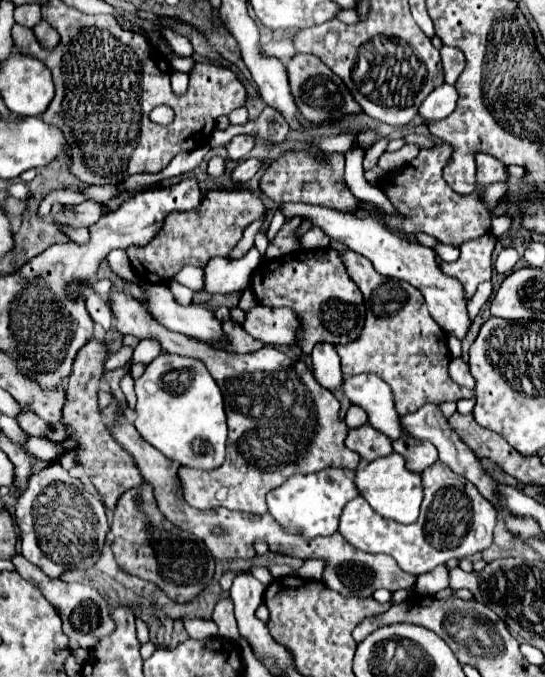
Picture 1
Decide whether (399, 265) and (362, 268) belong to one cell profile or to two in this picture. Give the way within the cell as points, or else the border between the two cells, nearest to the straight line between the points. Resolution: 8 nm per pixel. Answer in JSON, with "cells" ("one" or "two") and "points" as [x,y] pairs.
{"cells":"two","points":[[347,249],[359,253],[367,258],[367,260],[370,260],[379,274],[387,276],[387,278],[408,282],[411,286],[417,288],[423,297]]}

